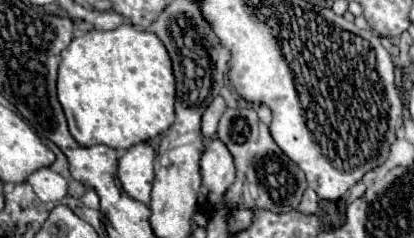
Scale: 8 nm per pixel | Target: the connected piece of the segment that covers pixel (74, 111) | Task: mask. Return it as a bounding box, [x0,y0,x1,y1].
[58,24,176,150]

